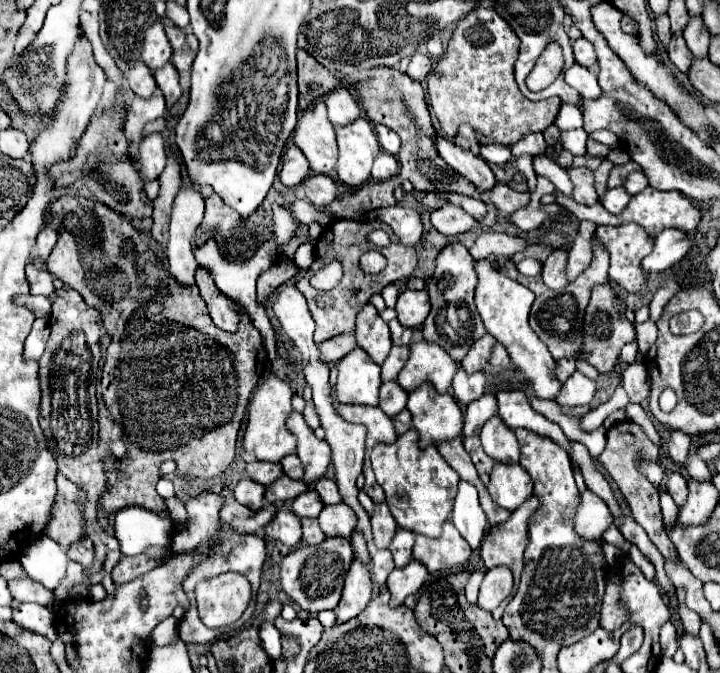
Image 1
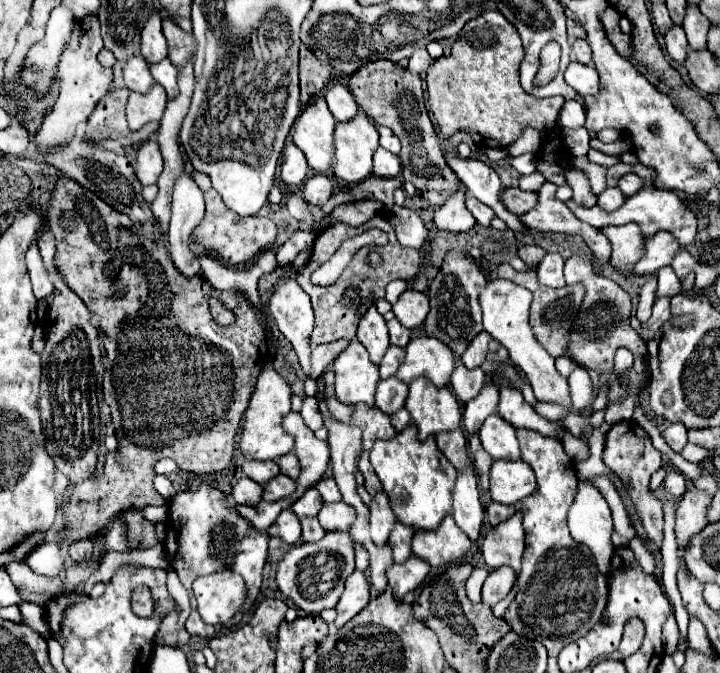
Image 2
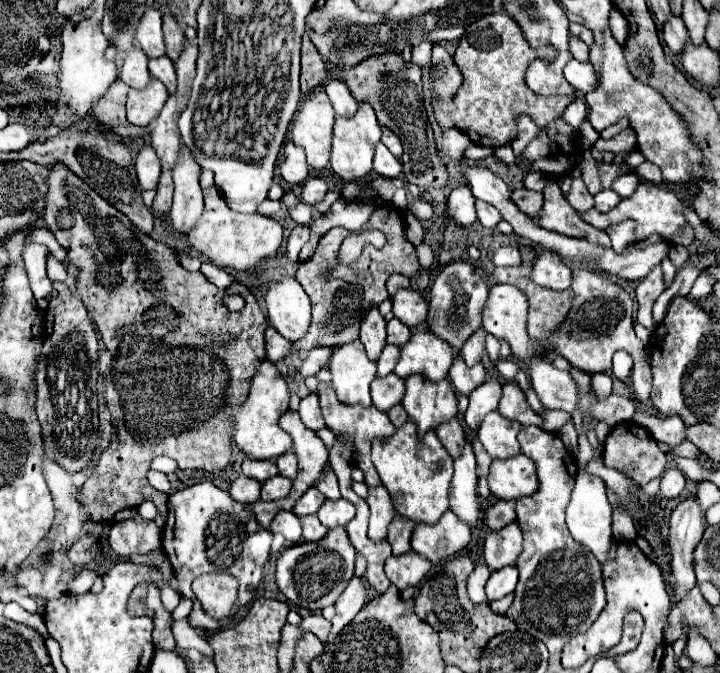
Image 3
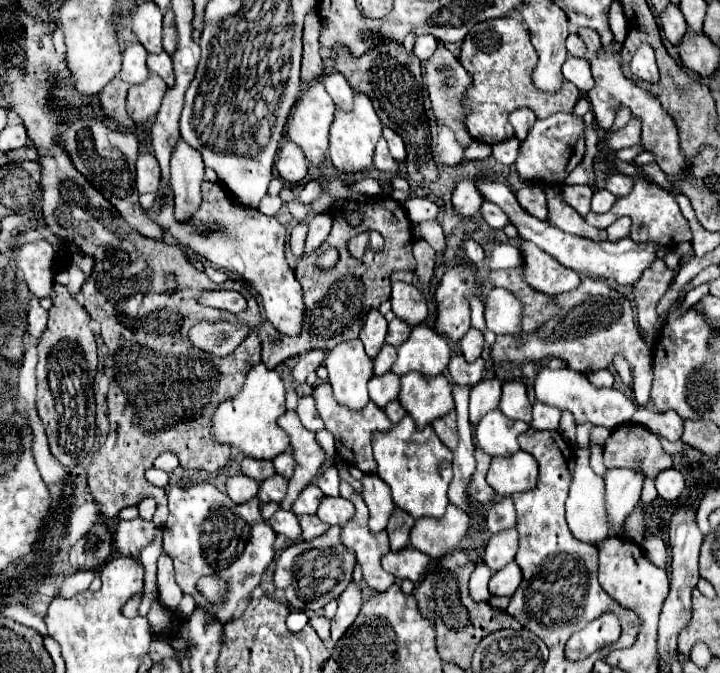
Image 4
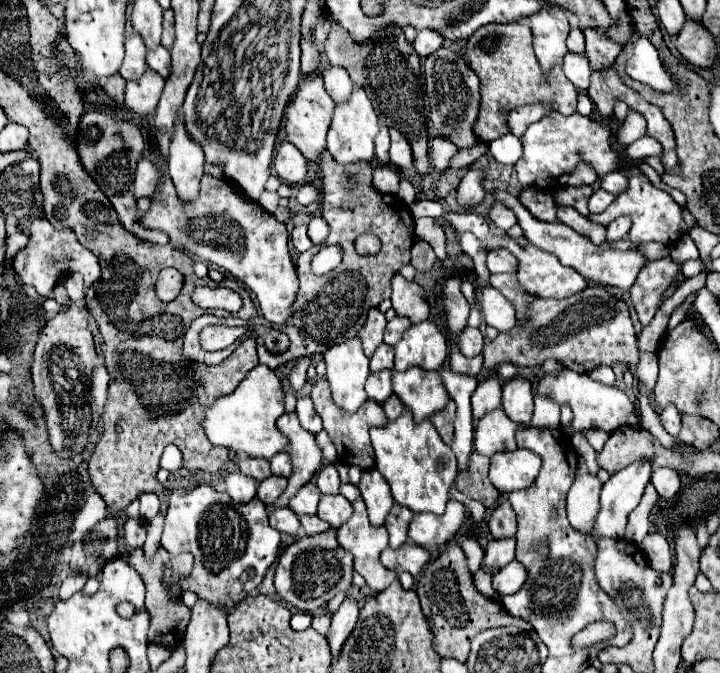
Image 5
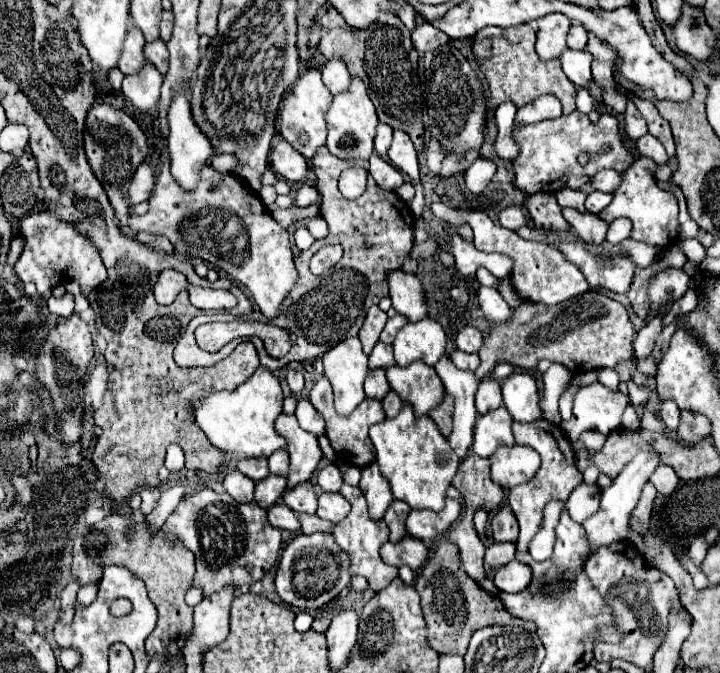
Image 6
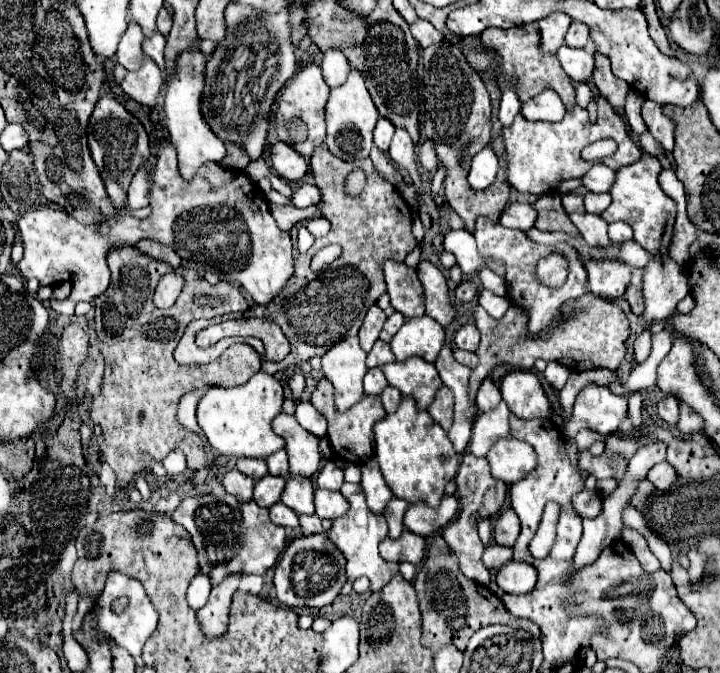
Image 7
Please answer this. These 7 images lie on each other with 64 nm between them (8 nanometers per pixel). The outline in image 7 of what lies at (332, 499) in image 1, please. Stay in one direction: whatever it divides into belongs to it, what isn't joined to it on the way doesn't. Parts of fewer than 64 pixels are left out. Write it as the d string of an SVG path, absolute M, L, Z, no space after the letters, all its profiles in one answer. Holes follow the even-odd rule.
M328 460L326 466L320 470L316 482L318 482L320 488L340 490L340 486L344 484L344 472L342 472L342 468L338 468L338 466L334 464L334 460Z

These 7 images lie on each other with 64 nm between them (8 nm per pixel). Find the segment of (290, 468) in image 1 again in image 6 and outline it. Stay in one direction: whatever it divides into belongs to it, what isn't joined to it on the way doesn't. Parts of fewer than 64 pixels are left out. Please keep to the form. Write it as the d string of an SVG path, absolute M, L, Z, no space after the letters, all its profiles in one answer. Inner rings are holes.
M276 450L268 458L268 466L270 466L270 474L286 478L288 476L288 452L286 450Z

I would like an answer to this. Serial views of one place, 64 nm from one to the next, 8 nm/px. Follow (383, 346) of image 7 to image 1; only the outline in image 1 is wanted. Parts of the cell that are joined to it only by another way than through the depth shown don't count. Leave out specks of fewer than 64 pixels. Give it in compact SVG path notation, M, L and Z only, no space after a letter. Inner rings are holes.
M392 346L388 358L382 364L382 380L384 382L396 380L398 372L404 368L406 360L408 360L408 348L406 346Z

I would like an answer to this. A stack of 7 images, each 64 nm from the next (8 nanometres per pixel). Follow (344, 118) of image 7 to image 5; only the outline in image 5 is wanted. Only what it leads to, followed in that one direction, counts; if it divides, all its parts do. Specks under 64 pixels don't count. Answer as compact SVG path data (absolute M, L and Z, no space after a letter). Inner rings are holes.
M354 88L352 96L344 104L336 104L332 114L332 124L328 130L328 152L340 162L370 162L374 158L374 138L378 134L378 116L372 108L372 102L368 100L364 88Z

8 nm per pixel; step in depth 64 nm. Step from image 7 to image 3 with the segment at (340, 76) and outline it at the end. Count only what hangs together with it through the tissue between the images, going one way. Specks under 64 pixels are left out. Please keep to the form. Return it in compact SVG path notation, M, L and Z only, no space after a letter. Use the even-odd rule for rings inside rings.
M330 80L324 88L326 88L326 94L330 96L336 116L352 116L352 112L356 112L358 102L352 96L352 92L348 92L348 86L342 80Z

